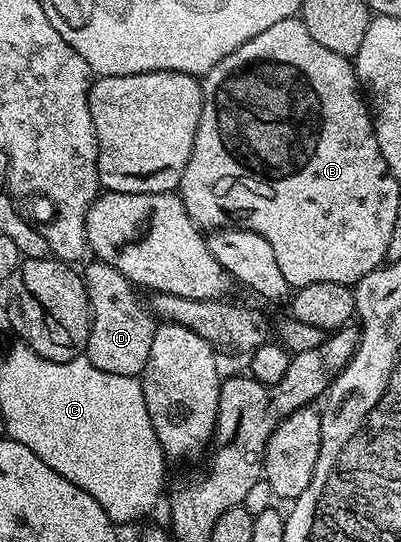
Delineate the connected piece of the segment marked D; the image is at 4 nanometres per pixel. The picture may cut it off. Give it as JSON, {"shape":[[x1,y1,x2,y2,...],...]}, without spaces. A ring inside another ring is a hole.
{"shape":[[92,259,87,269,82,269,83,285,87,288,87,299,91,302,91,333,87,343,85,359,97,370,105,370,109,374,121,374,122,376,142,377,149,352,152,349,153,338,157,327,157,320,146,307,139,305,135,297,136,285,131,283,121,270,109,266,104,260]]}

